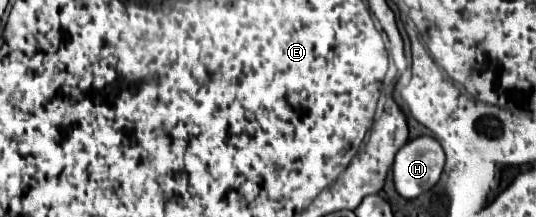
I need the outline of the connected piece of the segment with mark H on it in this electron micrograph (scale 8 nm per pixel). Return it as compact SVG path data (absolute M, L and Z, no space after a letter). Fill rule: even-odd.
M419 136L409 140L395 156L393 182L403 198L417 198L431 190L445 164L445 152L441 144L431 136Z

